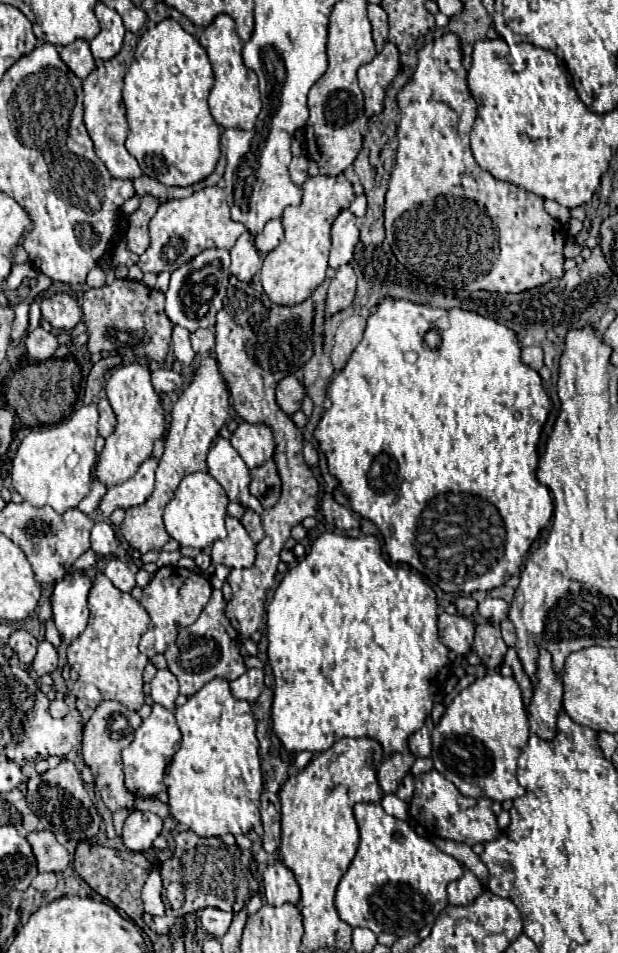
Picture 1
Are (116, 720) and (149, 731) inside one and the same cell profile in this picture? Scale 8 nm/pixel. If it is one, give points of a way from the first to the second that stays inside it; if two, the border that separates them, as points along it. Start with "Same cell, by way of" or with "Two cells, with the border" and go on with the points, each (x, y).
Two cells, with the border (136, 796), (126, 788), (122, 752), (123, 749), (126, 749), (133, 742), (135, 733), (141, 726), (142, 720)

